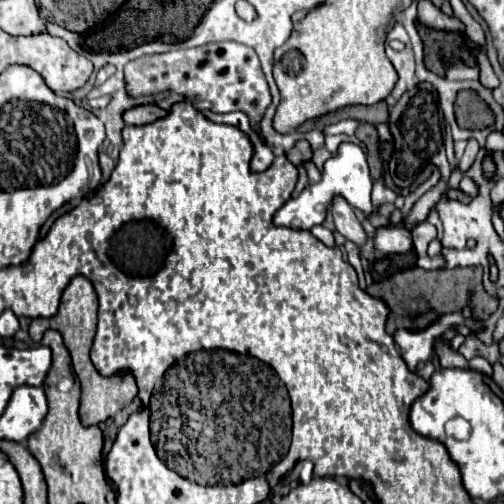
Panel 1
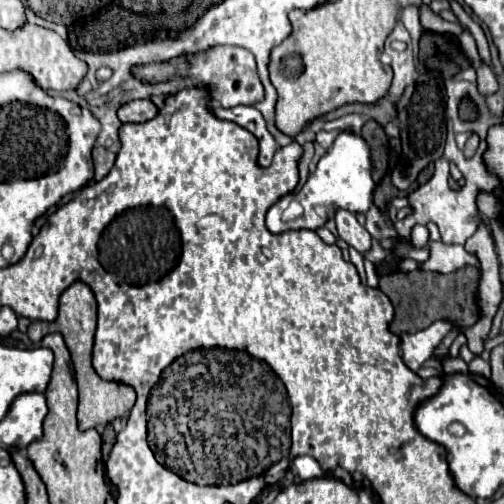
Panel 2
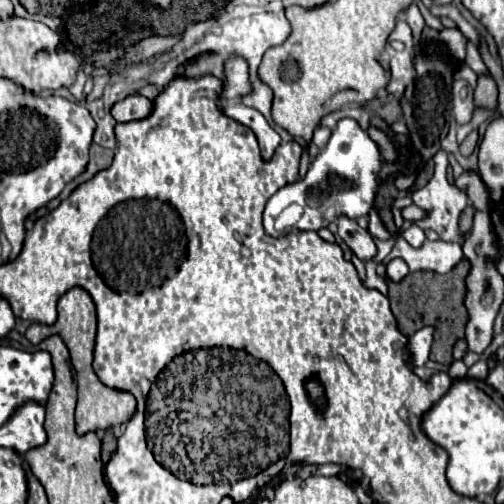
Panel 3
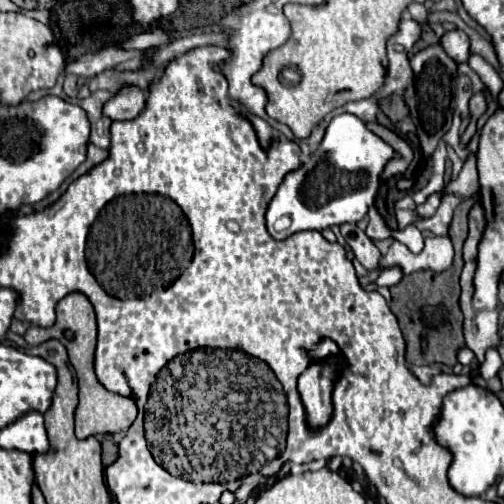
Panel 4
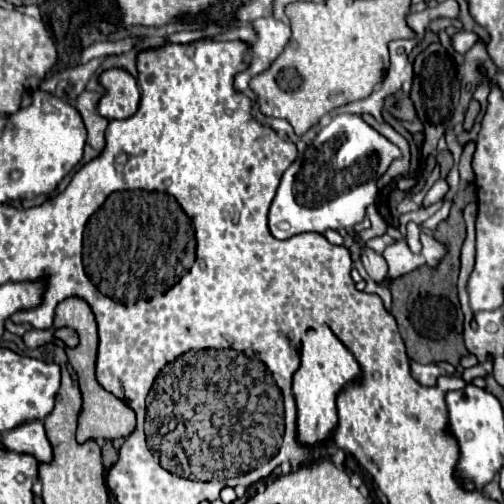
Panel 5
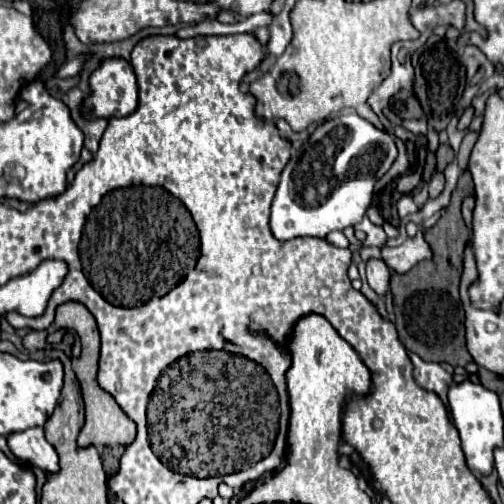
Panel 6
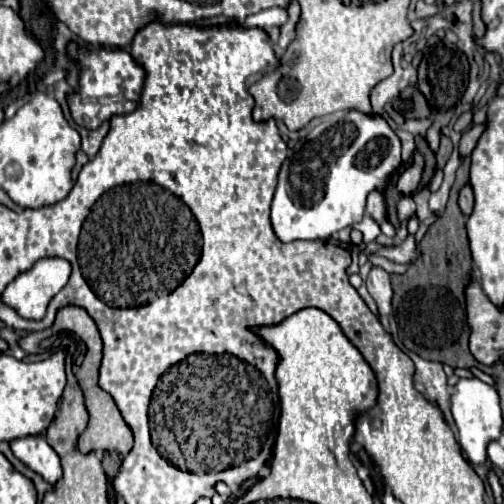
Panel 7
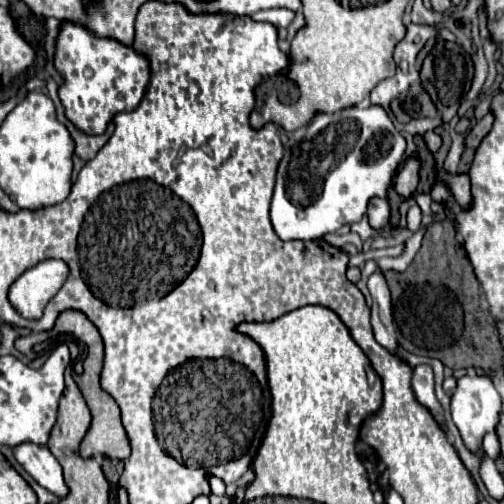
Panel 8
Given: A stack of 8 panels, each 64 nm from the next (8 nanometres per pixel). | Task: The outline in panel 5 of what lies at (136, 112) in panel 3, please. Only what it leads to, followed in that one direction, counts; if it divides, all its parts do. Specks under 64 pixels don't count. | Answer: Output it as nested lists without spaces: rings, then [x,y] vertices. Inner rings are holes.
[[[106,70],[100,74],[100,84],[106,88],[98,104],[98,112],[108,120],[122,120],[136,114],[140,106],[138,82],[126,70]]]

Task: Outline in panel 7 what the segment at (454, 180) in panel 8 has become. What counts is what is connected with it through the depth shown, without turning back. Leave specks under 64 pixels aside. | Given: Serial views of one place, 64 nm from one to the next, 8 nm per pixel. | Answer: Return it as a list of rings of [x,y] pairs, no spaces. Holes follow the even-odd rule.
[[[464,186],[464,188],[460,190],[458,202],[460,202],[462,214],[464,214],[464,216],[470,216],[470,214],[472,214],[472,206],[474,206],[474,194],[472,194],[472,188],[470,188],[470,186]]]

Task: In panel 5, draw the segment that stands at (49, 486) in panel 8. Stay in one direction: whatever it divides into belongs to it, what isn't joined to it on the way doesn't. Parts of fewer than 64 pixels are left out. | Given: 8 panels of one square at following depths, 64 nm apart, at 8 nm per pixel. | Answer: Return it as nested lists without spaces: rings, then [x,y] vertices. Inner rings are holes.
[[[30,420],[4,432],[2,444],[6,450],[18,454],[32,454],[38,462],[52,462],[52,446],[40,420]]]

